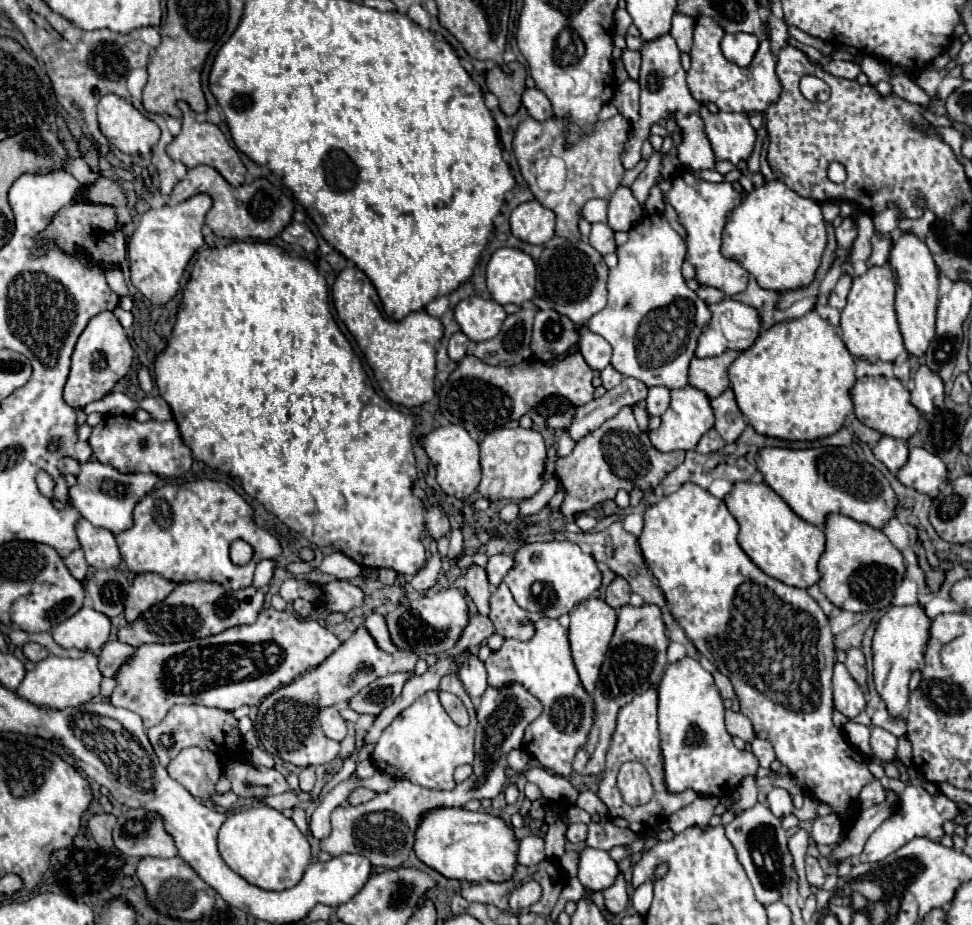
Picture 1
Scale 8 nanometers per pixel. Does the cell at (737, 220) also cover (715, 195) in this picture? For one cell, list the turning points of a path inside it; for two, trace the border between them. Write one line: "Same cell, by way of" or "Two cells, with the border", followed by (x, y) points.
Two cells, with the border (742, 197), (741, 204), (733, 208), (727, 216), (727, 221), (723, 228), (720, 251), (724, 258), (739, 262), (749, 272), (750, 277)

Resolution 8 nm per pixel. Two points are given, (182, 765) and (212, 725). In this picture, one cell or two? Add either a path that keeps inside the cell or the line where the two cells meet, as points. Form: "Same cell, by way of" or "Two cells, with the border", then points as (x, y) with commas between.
Two cells, with the border (166, 767), (184, 749), (197, 747), (211, 751), (219, 759), (221, 769), (219, 781), (215, 784), (214, 790)

